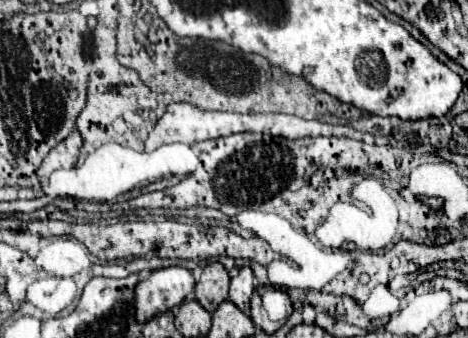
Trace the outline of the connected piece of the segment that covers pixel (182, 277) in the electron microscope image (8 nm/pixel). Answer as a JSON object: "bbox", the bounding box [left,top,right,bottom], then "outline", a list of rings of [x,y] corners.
{"bbox":[135,266,193,322],"outline":[[[167,266],[153,270],[145,280],[137,284],[135,308],[137,320],[145,322],[159,312],[167,312],[181,304],[193,290],[193,272],[183,266]]]}

